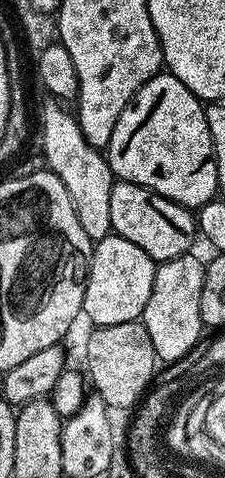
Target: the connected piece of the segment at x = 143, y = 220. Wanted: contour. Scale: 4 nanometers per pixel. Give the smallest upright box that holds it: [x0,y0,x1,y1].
[109,180,197,264]

